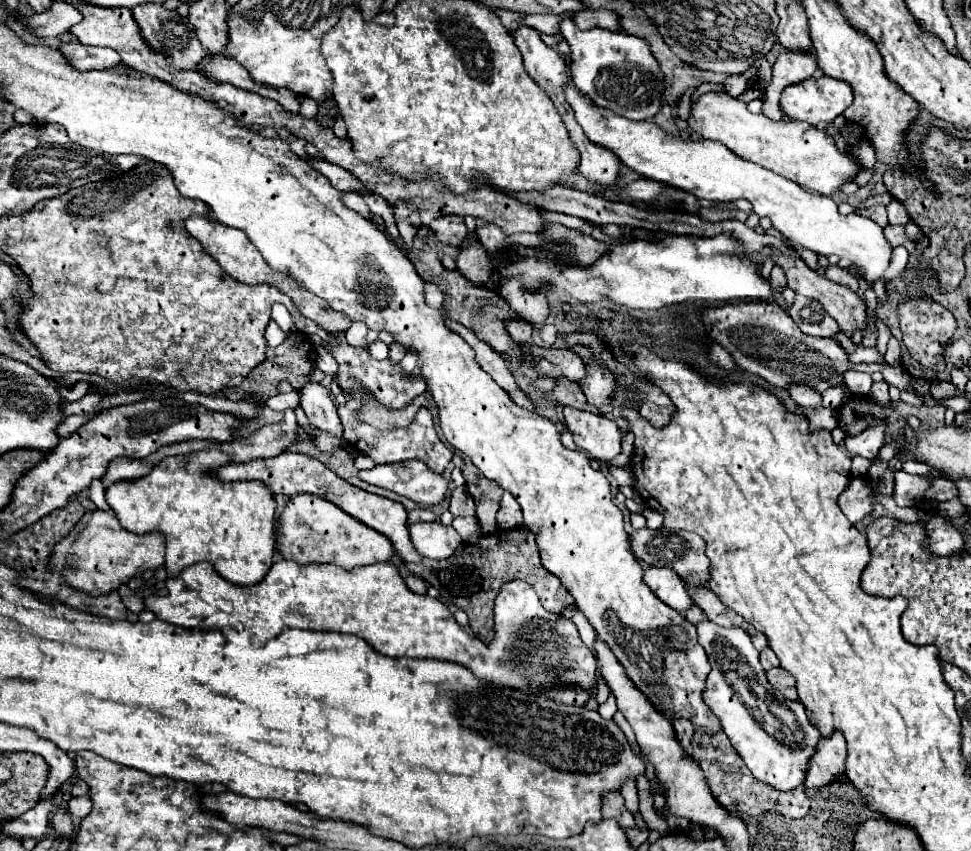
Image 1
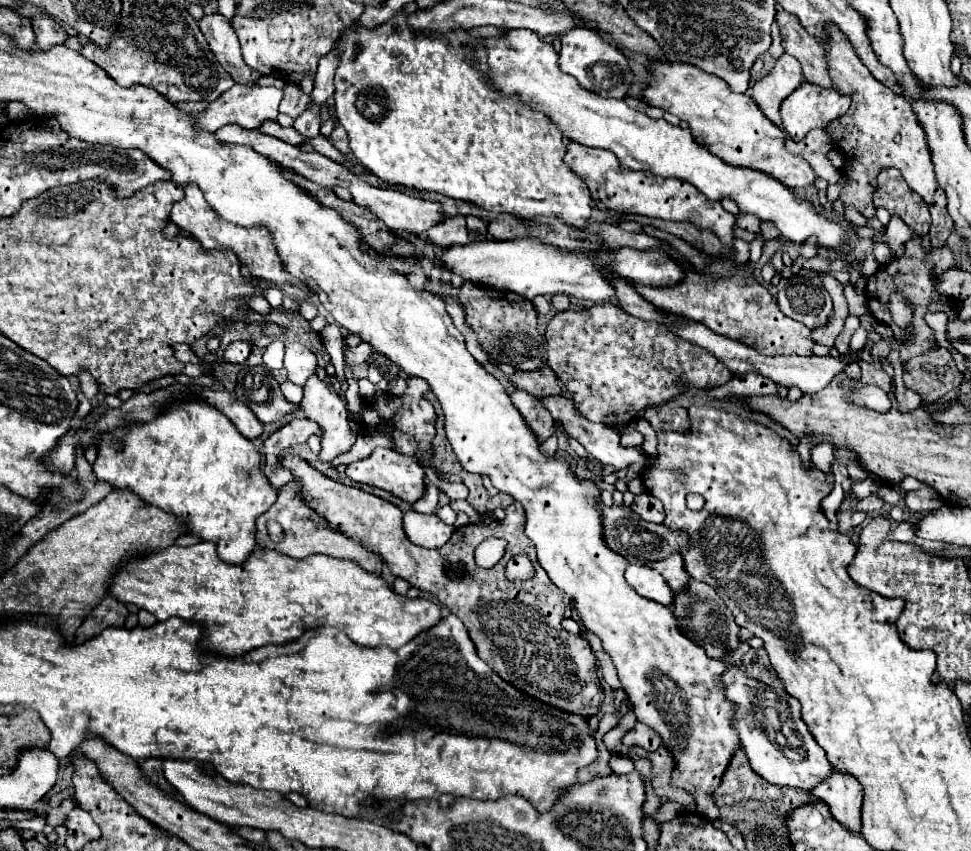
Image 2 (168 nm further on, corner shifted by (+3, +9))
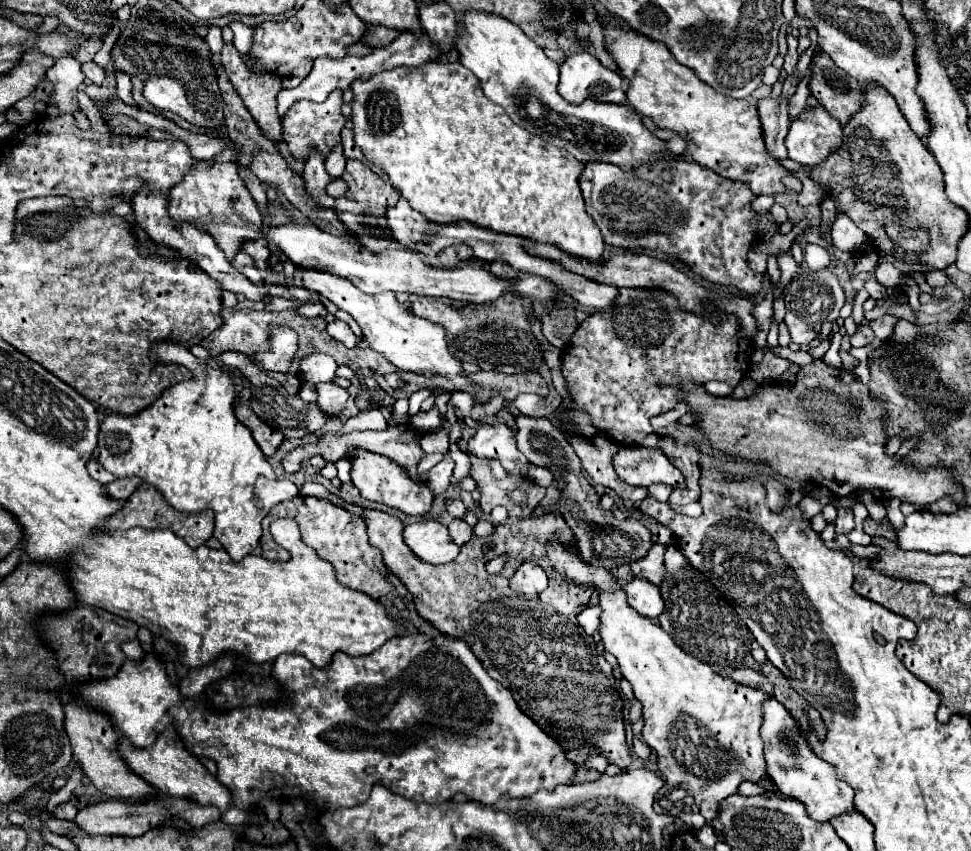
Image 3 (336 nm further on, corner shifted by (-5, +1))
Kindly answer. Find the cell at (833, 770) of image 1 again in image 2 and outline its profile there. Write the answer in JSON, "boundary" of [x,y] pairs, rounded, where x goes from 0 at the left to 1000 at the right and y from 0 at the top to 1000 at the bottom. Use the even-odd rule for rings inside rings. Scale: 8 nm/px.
{"boundary":[[[857,907],[857,912],[853,917],[849,917],[849,921],[842,921],[836,928],[838,938],[844,938],[857,954],[859,964],[865,964],[865,968],[875,975],[875,978],[886,978],[886,947],[888,947],[888,926],[886,919],[877,912],[869,912],[865,907]]]}

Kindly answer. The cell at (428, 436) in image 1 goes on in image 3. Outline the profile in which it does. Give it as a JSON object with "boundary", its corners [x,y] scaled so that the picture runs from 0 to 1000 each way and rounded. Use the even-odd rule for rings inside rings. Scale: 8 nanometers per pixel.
{"boundary":[[[445,477],[441,484],[430,484],[428,489],[422,489],[422,501],[428,508],[443,508],[453,501],[453,484],[449,477]]]}

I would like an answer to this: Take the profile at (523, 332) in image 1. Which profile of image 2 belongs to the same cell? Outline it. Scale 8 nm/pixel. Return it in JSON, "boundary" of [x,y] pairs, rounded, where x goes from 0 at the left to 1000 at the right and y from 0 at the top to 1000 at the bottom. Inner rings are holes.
{"boundary":[[[482,331],[474,336],[472,350],[478,360],[480,381],[490,390],[492,404],[503,418],[533,435],[552,435],[560,430],[560,397],[554,392],[552,362],[546,353],[529,343],[511,343],[509,338],[496,338]]]}

